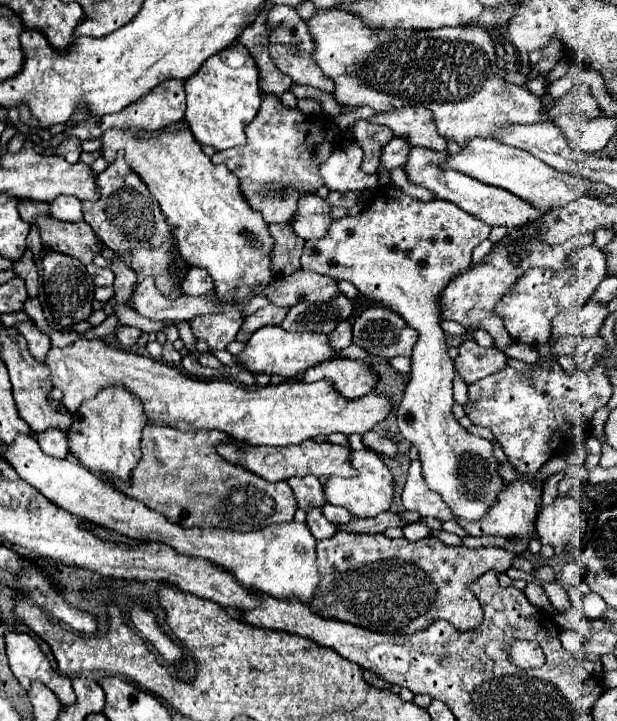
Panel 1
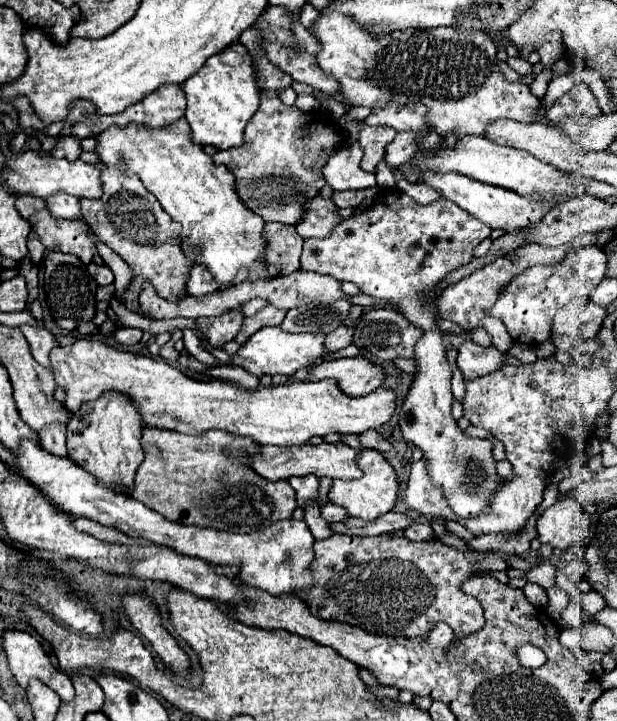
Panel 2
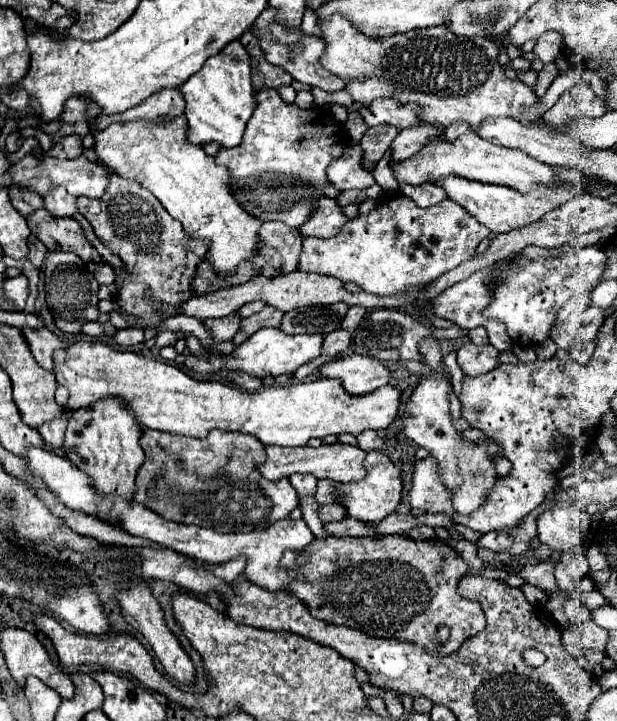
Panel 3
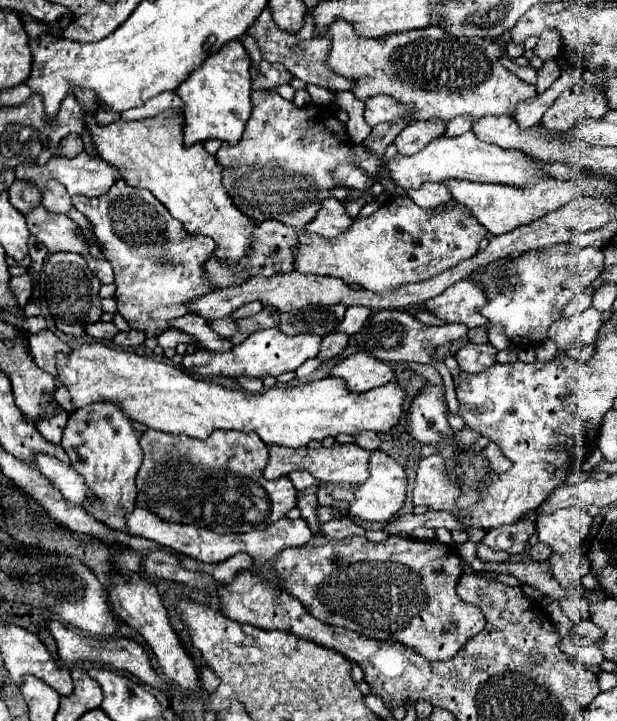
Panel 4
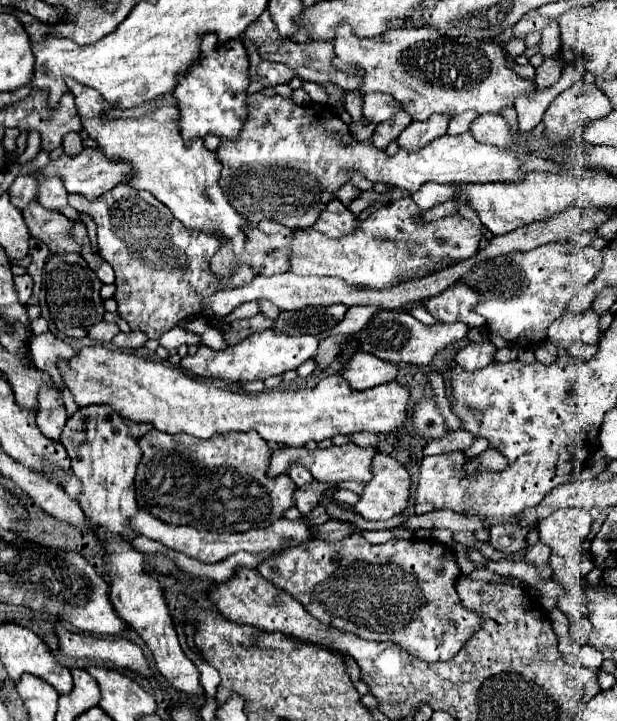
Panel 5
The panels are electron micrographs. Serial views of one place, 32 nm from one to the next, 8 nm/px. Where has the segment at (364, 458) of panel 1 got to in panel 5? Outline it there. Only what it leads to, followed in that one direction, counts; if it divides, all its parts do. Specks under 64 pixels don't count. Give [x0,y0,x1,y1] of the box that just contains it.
[354,452,412,520]

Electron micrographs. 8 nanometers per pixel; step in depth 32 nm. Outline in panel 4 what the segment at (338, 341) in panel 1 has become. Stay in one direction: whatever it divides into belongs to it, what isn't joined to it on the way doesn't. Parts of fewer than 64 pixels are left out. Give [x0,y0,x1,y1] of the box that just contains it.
[318,332,350,362]

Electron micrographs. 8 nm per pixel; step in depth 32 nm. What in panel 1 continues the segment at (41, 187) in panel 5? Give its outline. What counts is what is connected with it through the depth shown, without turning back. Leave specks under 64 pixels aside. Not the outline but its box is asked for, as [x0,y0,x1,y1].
[50,196,82,222]

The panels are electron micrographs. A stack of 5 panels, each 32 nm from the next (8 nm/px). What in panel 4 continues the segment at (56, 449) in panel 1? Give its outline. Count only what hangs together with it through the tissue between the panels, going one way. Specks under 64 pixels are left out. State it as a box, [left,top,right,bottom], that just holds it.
[36,406,68,444]

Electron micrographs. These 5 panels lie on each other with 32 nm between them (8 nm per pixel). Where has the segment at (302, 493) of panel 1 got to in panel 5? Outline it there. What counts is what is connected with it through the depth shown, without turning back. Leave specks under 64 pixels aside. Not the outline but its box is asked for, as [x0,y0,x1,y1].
[288,466,314,486]

